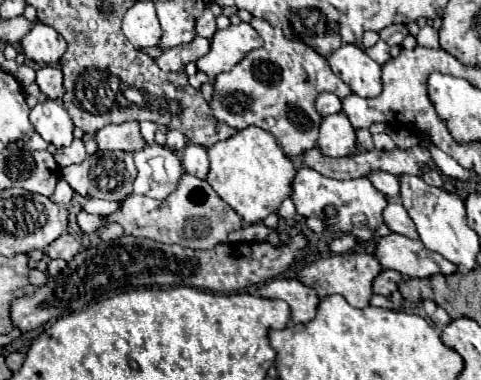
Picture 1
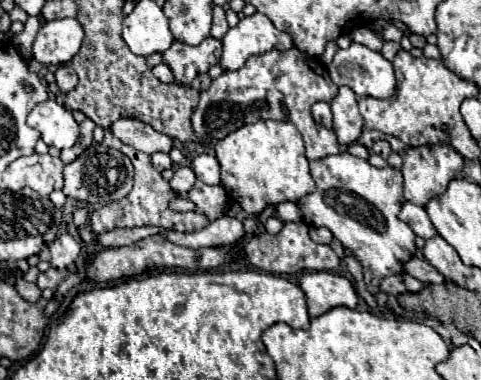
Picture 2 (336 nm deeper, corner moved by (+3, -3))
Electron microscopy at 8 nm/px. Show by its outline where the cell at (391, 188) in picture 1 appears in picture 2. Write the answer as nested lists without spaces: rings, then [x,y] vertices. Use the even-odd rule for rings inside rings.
[[[442,140],[436,144],[426,144],[426,146],[408,146],[402,154],[404,166],[404,198],[412,204],[424,206],[428,200],[432,200],[438,194],[444,194],[448,188],[448,182],[454,180],[464,166],[464,158],[452,148],[450,140]]]

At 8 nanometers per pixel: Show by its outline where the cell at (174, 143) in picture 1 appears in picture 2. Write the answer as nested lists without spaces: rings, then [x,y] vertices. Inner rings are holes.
[[[156,152],[156,154],[150,156],[150,160],[152,160],[152,166],[154,166],[158,172],[162,172],[162,170],[166,170],[166,168],[172,168],[172,162],[170,162],[168,154]]]

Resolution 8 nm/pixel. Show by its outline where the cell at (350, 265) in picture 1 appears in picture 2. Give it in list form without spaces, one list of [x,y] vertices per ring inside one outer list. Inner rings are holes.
[[[414,256],[410,262],[406,262],[404,270],[406,270],[406,274],[418,278],[424,284],[442,284],[444,282],[444,276],[432,264],[428,264],[422,256],[420,258]]]

